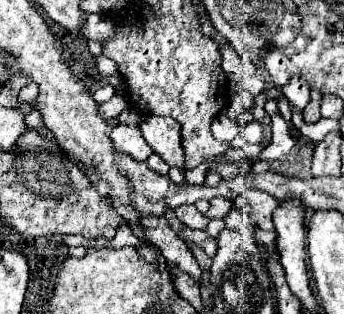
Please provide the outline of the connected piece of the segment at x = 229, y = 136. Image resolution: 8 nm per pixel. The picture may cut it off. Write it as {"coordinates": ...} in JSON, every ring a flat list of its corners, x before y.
{"coordinates":[[220,113,218,117,214,117,210,129,212,129,212,135,214,135,218,141,222,141,222,143,230,143,230,141,242,131,242,127,240,127,236,121,228,119,228,117,222,115,222,113]]}

